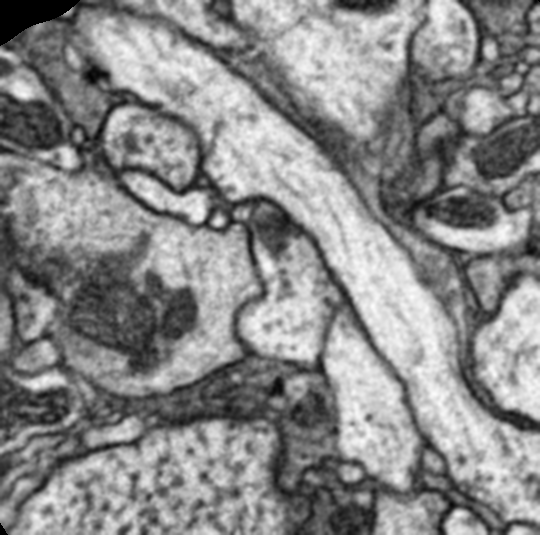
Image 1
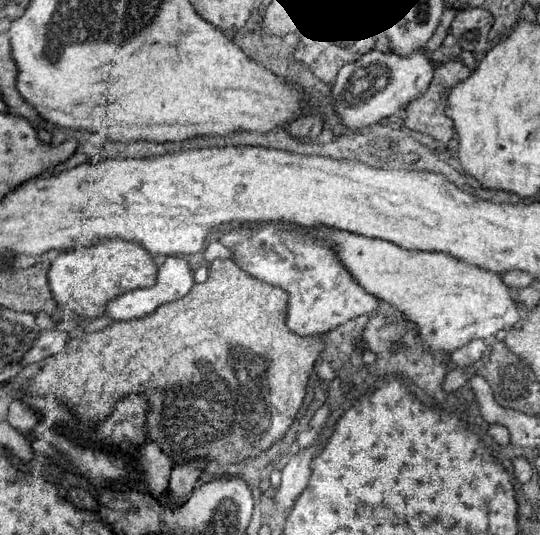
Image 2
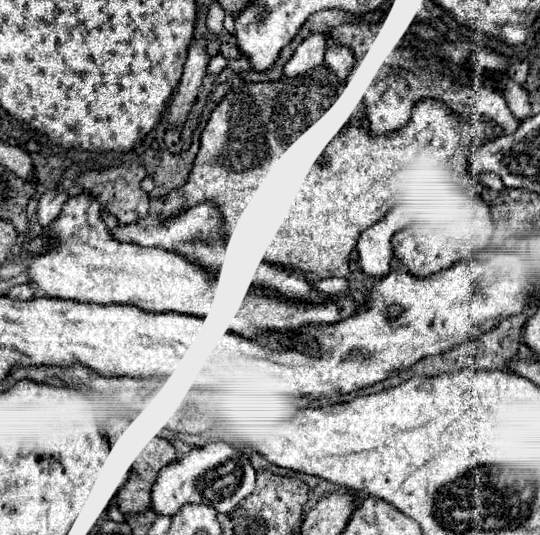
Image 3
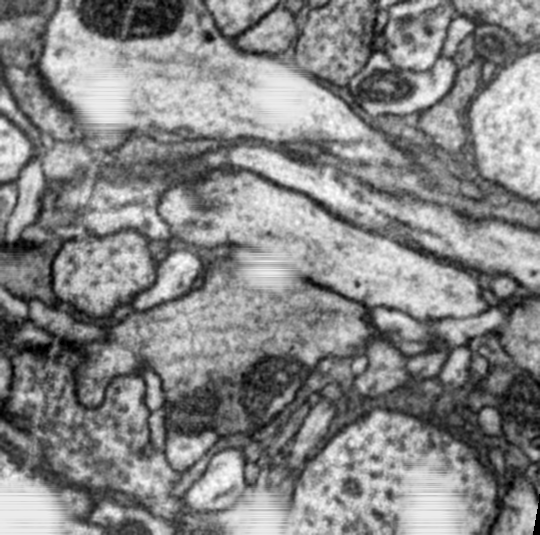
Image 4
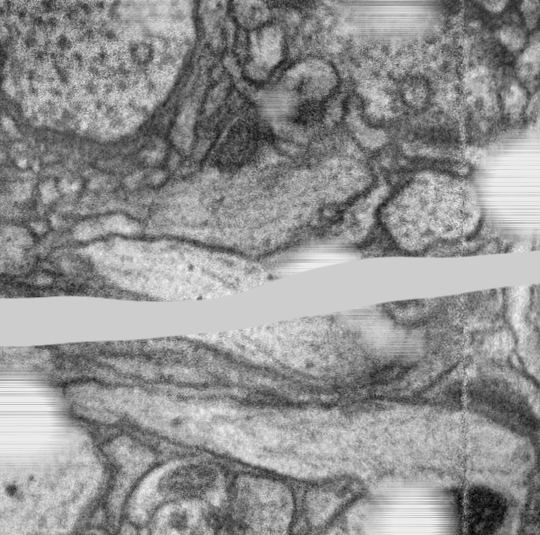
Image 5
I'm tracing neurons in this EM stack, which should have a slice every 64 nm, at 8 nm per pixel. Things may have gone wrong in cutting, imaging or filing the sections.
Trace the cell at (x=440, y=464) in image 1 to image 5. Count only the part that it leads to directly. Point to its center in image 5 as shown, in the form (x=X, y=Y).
(x=41, y=279)

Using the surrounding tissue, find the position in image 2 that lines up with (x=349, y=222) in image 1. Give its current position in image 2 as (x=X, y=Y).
(x=290, y=178)

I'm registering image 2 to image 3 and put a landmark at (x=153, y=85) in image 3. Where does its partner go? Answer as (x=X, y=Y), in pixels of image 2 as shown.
(x=345, y=460)

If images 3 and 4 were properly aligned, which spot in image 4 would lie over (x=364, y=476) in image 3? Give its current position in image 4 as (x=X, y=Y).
(x=236, y=55)

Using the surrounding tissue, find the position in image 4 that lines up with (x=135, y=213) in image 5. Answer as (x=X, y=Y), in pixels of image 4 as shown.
(x=393, y=336)

